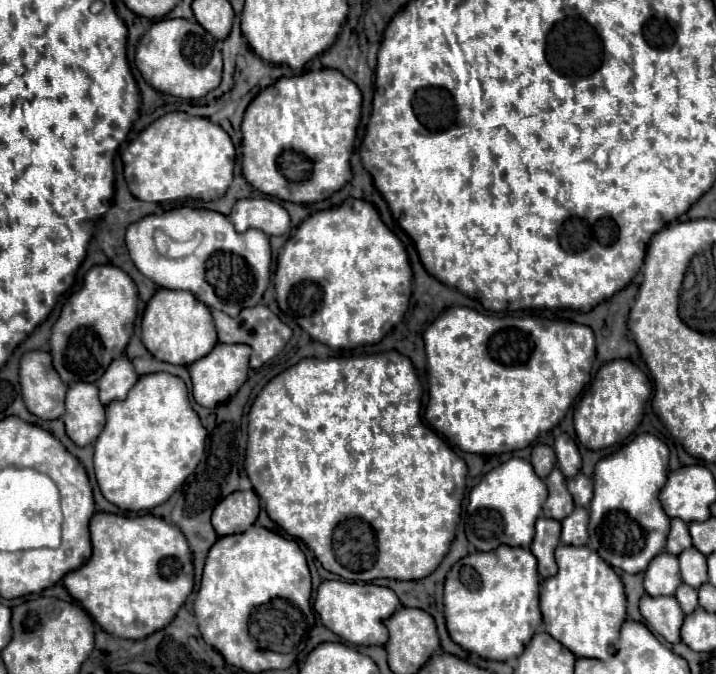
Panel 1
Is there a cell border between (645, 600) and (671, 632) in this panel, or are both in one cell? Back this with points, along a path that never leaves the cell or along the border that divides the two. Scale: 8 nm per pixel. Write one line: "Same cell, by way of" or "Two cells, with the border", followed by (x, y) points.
Same cell, by way of (668, 633)

